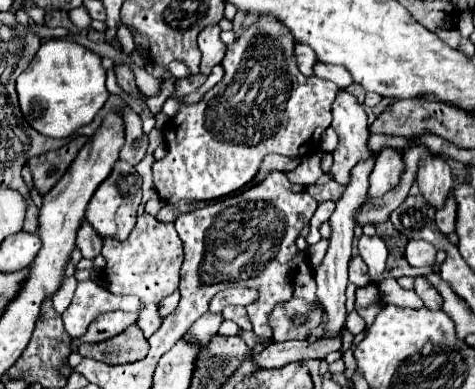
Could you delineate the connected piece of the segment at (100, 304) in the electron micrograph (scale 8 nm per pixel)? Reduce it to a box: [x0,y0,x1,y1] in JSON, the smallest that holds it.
[63,279,137,339]

